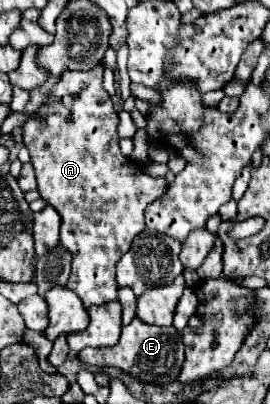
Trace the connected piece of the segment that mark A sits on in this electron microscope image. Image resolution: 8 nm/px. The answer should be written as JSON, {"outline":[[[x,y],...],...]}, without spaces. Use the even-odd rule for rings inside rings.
{"outline":[[[103,66],[91,68],[87,72],[65,72],[59,84],[51,90],[47,102],[39,110],[37,118],[23,124],[23,142],[31,154],[31,164],[37,176],[37,190],[41,198],[53,206],[61,216],[61,244],[71,252],[71,276],[65,288],[75,290],[83,306],[105,304],[117,300],[115,264],[129,250],[133,238],[145,230],[143,212],[157,200],[165,188],[165,178],[151,178],[129,162],[119,150],[117,136],[117,112],[113,108],[111,96],[101,86]]]}

